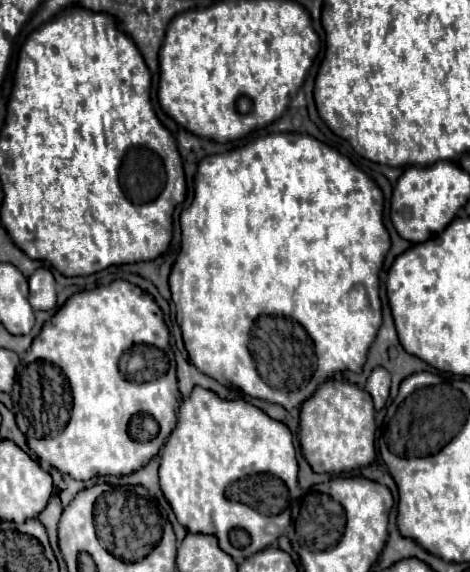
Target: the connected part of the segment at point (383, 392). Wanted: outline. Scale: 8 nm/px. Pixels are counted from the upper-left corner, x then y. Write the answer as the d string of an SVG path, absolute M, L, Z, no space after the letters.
M375 369L371 373L371 377L367 379L367 385L365 385L365 391L371 395L373 403L375 403L375 409L383 409L385 401L389 399L389 385L391 385L391 375L385 371L385 369Z

